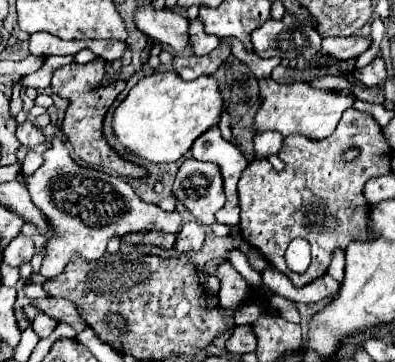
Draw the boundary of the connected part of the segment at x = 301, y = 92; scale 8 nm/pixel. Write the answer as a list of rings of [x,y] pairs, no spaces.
[[[261,80],[259,92],[265,92],[267,96],[263,98],[257,118],[255,118],[255,126],[253,126],[255,132],[277,130],[283,136],[305,134],[311,140],[321,140],[321,138],[327,138],[329,134],[333,134],[341,114],[347,108],[351,108],[355,102],[353,96],[339,96],[331,90],[317,90],[311,84],[301,82],[301,80],[287,82],[287,84],[279,84],[275,80]]]

